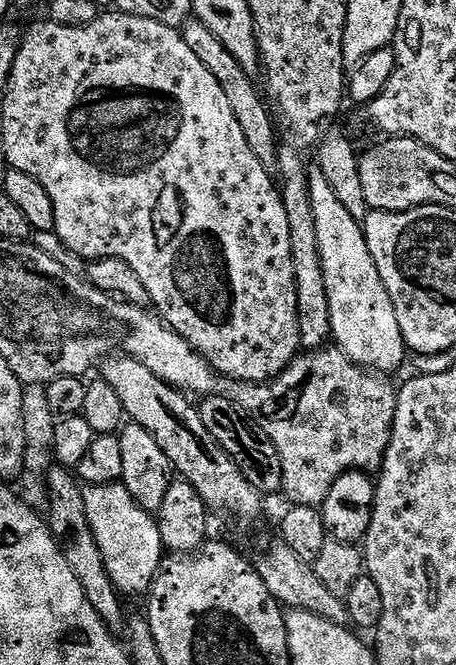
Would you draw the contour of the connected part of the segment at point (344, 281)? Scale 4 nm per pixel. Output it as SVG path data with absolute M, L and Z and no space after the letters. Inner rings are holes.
M313 167L309 171L308 189L314 210L314 226L318 230L318 254L322 258L322 274L326 274L326 298L330 298L330 322L335 347L346 353L362 369L376 374L396 372L404 364L406 345L402 330L398 330L398 314L394 314L394 302L390 302L390 294L382 282L382 274L378 274L378 266L374 266L374 258L370 258L370 246L366 246L361 221L354 219L346 211L346 206L338 202L330 182L322 178L320 168Z

